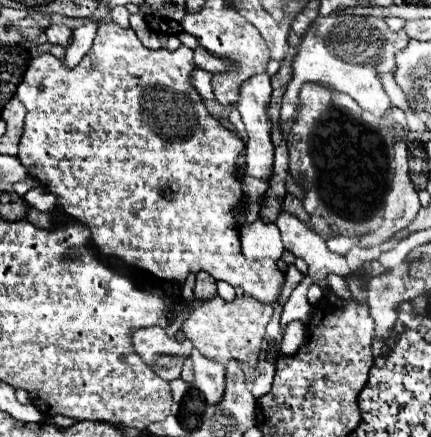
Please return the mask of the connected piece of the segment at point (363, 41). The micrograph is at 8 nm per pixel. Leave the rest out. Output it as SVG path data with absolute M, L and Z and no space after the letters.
M318 16L306 34L300 38L298 52L292 60L292 80L286 88L280 118L286 122L292 118L296 110L296 94L304 82L318 82L330 88L338 88L352 96L364 110L372 112L374 116L384 116L388 108L392 108L380 80L376 78L378 68L376 62L382 56L382 40L392 52L402 50L408 44L406 32L392 32L384 20L378 18L362 18L362 16Z

